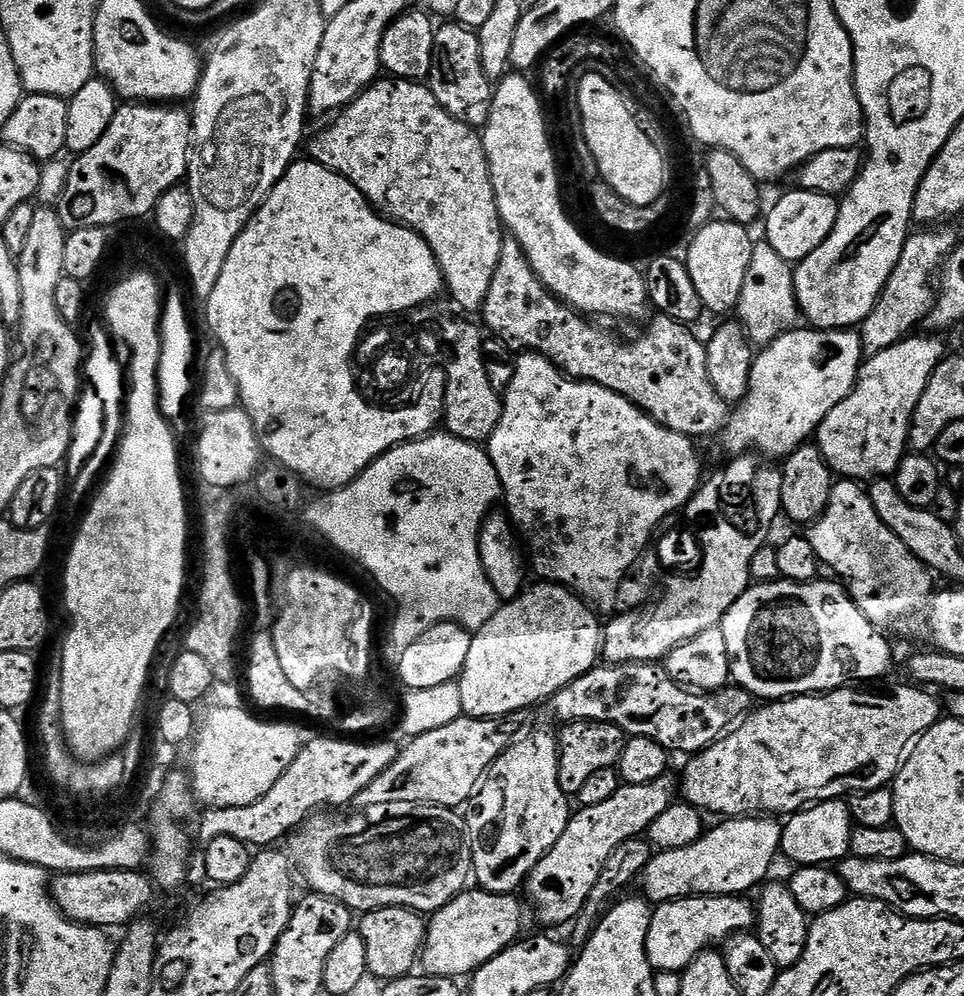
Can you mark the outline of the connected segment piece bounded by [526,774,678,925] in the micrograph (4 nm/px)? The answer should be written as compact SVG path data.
M667 774L665 776L658 777L646 785L630 785L627 783L621 783L619 790L614 794L614 798L609 798L609 800L607 802L601 802L601 804L599 804L599 806L590 806L589 808L580 808L579 811L577 811L577 813L578 813L577 816L575 813L575 815L573 815L571 817L571 819L569 819L568 825L566 826L566 830L562 830L562 838L558 838L558 842L554 842L554 846L552 847L552 849L550 849L550 851L548 853L546 853L545 856L538 862L538 866L534 866L534 870L531 872L530 875L528 875L528 878L526 881L526 893L528 892L528 896L529 896L529 897L527 896L527 899L530 901L530 904L531 904L530 899L532 899L532 904L534 907L536 907L536 916L538 919L541 920L542 923L544 923L544 924L568 924L568 925L571 925L573 923L573 921L575 921L576 915L582 910L582 906L586 906L586 898L590 898L590 890L594 890L594 882L598 882L598 874L602 874L602 866L606 866L606 858L610 858L610 854L614 854L614 850L618 846L622 846L622 842L624 840L635 840L637 838L643 837L645 835L645 833L647 833L650 825L654 822L654 818L658 818L660 815L666 814L666 810L668 809L668 807L671 804L673 804L674 801L677 799L678 780L675 775L673 777L672 776L673 776L672 774Z

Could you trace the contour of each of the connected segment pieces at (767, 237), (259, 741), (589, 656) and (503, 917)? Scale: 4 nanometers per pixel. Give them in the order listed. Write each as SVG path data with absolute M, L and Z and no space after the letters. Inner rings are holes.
M795 191L786 193L769 212L767 209L762 220L763 239L770 246L774 246L775 252L782 259L793 266L810 254L814 254L814 250L818 250L818 246L822 246L822 242L830 238L840 209L840 200L835 196L827 196L821 192Z
M216 708L205 720L199 721L198 739L191 745L190 783L195 799L199 803L201 800L208 808L250 806L258 802L258 798L262 798L262 794L266 794L266 790L270 790L270 786L274 786L274 782L278 782L282 774L286 774L290 762L298 758L301 747L300 732L292 724L267 724L240 708Z
M536 582L536 585L525 587L524 591L514 599L501 603L496 613L486 622L486 626L475 629L472 641L470 642L470 655L466 658L466 666L460 671L458 681L462 694L463 715L473 716L476 720L494 720L509 716L512 712L522 712L532 710L532 707L543 705L545 702L557 696L563 688L570 686L574 678L582 678L582 674L589 672L591 668L597 667L601 663L602 653L604 651L604 624L595 616L597 613L576 593L561 584L549 584L547 582Z
M465 890L446 906L431 913L427 921L428 938L422 953L423 971L430 976L471 977L490 958L521 939L524 904L516 894ZM524 903L524 904L523 904Z

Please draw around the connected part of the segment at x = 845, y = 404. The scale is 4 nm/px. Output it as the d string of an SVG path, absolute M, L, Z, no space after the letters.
M920 334L909 335L894 346L868 356L860 365L852 393L826 414L817 428L815 443L837 477L853 482L888 478L904 459L918 398L926 390L930 374L946 356L939 335L916 335Z

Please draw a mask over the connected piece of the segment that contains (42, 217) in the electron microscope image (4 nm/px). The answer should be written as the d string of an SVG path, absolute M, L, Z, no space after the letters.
M52 206L37 207L30 234L26 234L26 246L18 253L18 278L22 278L22 314L18 331L28 338L38 330L48 330L58 336L62 334L62 328L70 336L78 335L77 329L58 314L58 302L54 302L54 290L58 290L58 282L64 277L62 250L65 235L59 211Z

